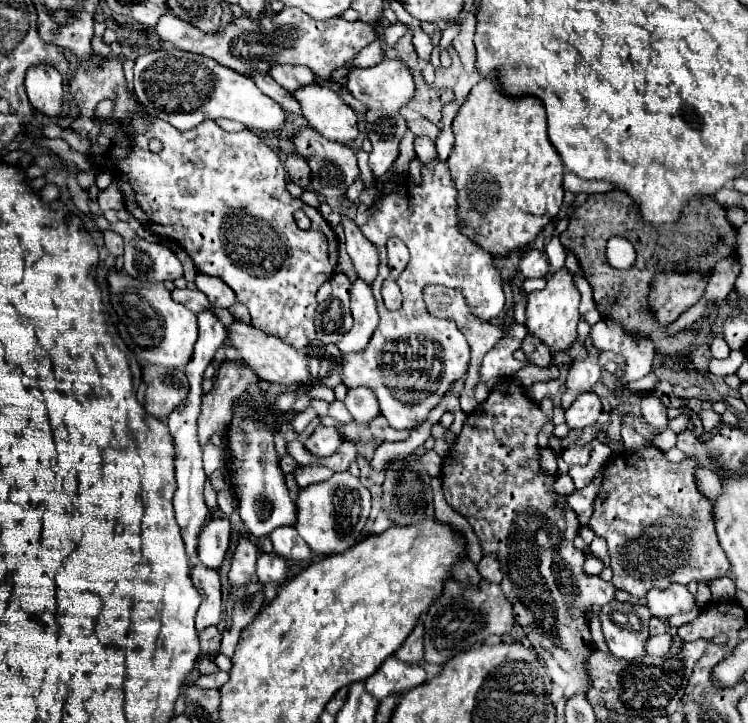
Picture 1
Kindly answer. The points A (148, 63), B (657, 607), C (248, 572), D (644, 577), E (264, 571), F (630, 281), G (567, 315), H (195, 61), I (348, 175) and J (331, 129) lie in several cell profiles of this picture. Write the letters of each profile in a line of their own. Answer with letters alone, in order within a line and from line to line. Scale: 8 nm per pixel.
A H
B
C
D
E
F
G
I
J

